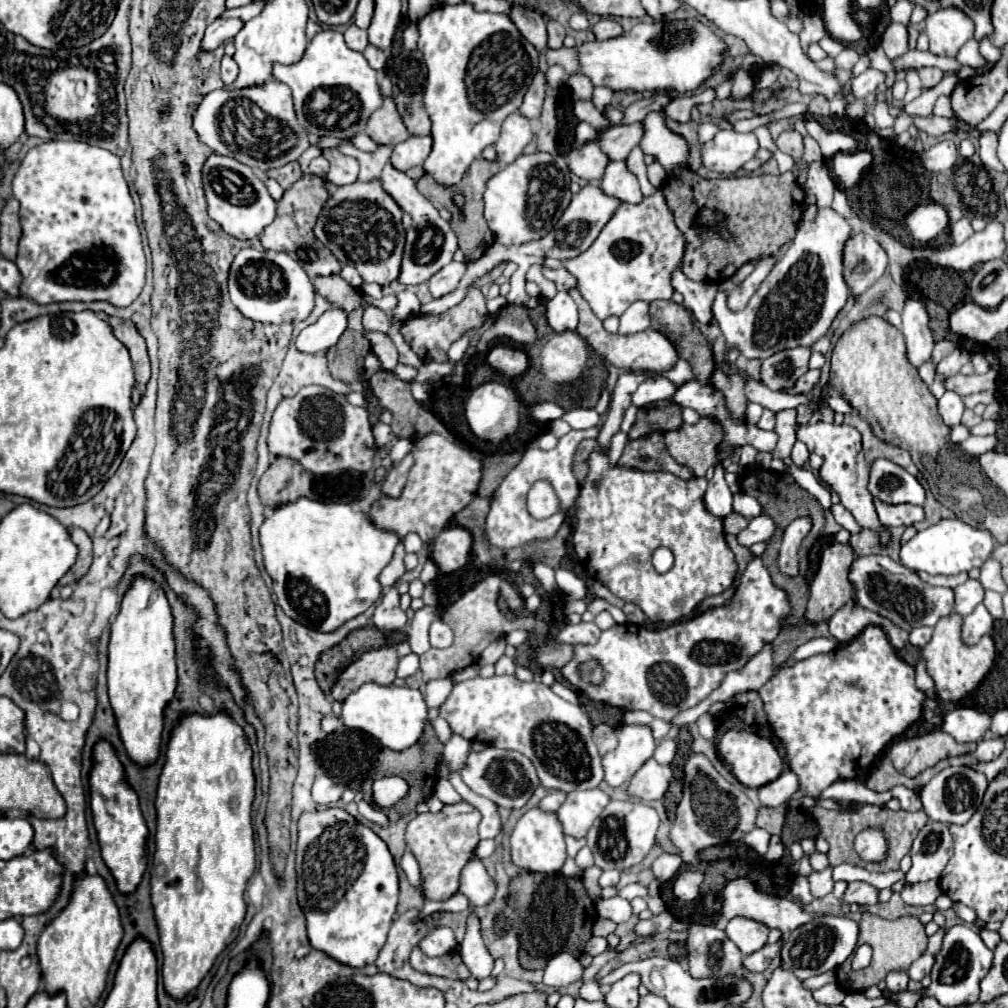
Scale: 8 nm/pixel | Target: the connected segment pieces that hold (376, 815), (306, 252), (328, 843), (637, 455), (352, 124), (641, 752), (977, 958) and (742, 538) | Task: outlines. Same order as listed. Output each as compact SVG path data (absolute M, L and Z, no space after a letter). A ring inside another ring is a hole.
M360 801L358 803L358 811L360 811L360 815L364 817L364 819L368 819L368 821L372 821L372 823L378 823L378 825L388 825L388 817L382 813L382 809L378 809L374 803L370 803L370 801Z
M302 175L278 201L276 219L262 231L264 237L260 235L260 241L266 249L288 253L292 259L296 259L304 267L304 271L310 277L338 275L342 271L338 259L324 245L316 243L316 237L310 229L316 223L316 217L318 217L320 209L324 207L324 203L328 201L328 197L330 197L330 191L326 187L326 179L322 179L318 175Z
M328 807L324 811L304 813L298 821L296 843L296 873L298 873L298 901L306 915L308 939L316 951L344 963L348 967L372 965L388 937L396 905L398 905L398 869L388 851L384 839L380 839L370 827L356 821L348 811L340 807Z
M650 433L642 439L628 441L620 465L640 471L668 471L680 479L692 479L692 471L688 467L678 465L664 447L664 433Z
M320 31L306 47L304 57L292 65L276 63L272 69L276 81L288 85L292 89L294 111L298 123L308 131L320 137L344 137L358 131L364 131L368 117L382 105L382 95L376 83L376 71L368 65L362 53L352 51L346 47L342 33L338 31ZM314 89L332 89L330 107L324 111L310 111L308 99L312 97Z
M622 725L618 729L618 749L604 755L604 781L610 787L620 787L652 757L656 743L648 727Z
M954 925L946 931L942 949L936 955L936 963L932 967L932 983L924 989L924 995L936 997L946 1007L956 1007L962 1003L978 1001L980 979L988 973L992 965L992 951L984 945L980 933L970 925Z
M758 515L754 519L750 519L748 527L744 531L738 533L738 543L750 547L758 541L768 541L776 535L776 523L772 517L768 515Z

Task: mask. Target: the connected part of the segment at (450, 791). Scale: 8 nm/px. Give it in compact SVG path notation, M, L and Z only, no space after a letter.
M440 779L438 783L436 783L436 787L434 787L434 795L442 801L442 803L460 803L462 801L462 797L456 793L456 789L446 781L446 779Z

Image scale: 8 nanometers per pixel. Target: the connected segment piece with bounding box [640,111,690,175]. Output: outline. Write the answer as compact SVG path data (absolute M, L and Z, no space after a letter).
M650 111L642 123L644 123L644 135L640 141L642 151L654 155L668 175L674 175L676 169L684 169L690 155L690 145L682 135L668 129L664 113Z

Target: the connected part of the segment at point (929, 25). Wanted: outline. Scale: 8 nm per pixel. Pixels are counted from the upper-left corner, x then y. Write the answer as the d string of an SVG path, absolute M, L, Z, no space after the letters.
M944 7L926 17L926 35L932 53L952 57L974 37L972 19L968 19L964 11L956 11L956 7Z

